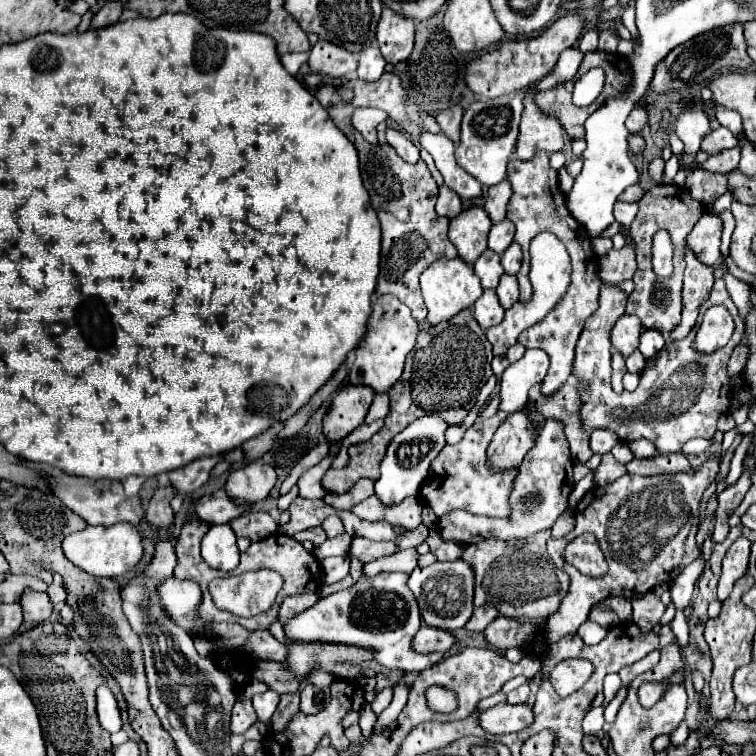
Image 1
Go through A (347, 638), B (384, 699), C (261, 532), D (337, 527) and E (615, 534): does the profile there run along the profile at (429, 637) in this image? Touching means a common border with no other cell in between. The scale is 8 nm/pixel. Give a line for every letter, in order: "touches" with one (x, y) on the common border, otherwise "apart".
A: touches (421, 652)
B: apart
C: apart
D: apart
E: apart

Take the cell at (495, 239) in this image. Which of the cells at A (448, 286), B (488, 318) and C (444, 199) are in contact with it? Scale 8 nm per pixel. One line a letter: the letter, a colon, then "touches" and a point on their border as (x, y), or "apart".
A: apart
B: apart
C: apart

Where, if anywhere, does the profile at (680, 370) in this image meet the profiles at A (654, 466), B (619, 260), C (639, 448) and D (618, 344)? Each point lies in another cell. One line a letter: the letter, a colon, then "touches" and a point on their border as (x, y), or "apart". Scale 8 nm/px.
A: touches (669, 452)
B: touches (610, 284)
C: touches (646, 440)
D: touches (611, 330)

